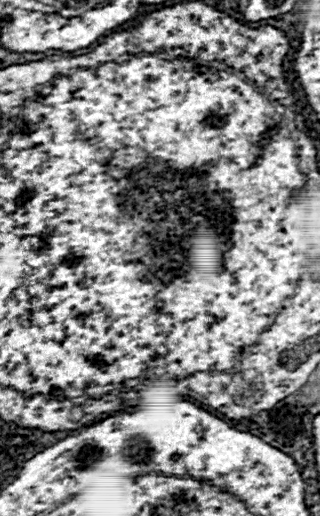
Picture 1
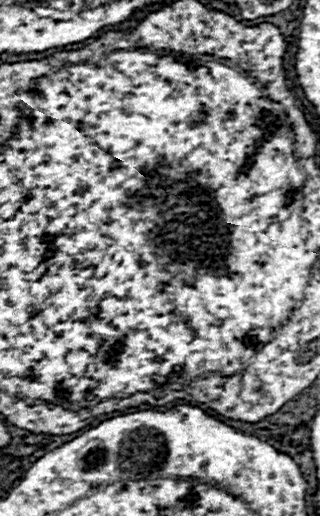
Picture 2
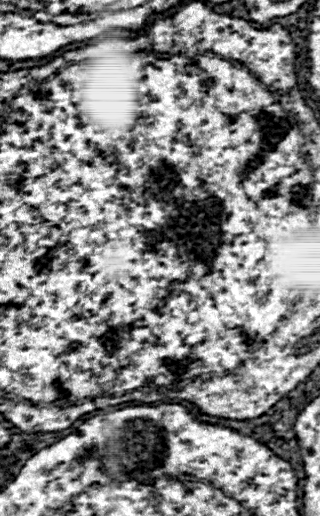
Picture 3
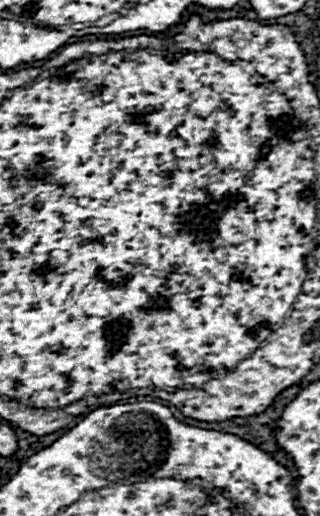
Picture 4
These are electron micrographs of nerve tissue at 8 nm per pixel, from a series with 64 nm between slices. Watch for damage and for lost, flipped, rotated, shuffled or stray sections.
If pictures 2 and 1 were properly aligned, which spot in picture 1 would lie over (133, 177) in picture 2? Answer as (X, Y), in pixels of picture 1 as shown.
(127, 175)

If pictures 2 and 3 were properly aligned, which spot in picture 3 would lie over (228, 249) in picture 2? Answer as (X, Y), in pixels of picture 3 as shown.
(222, 247)

